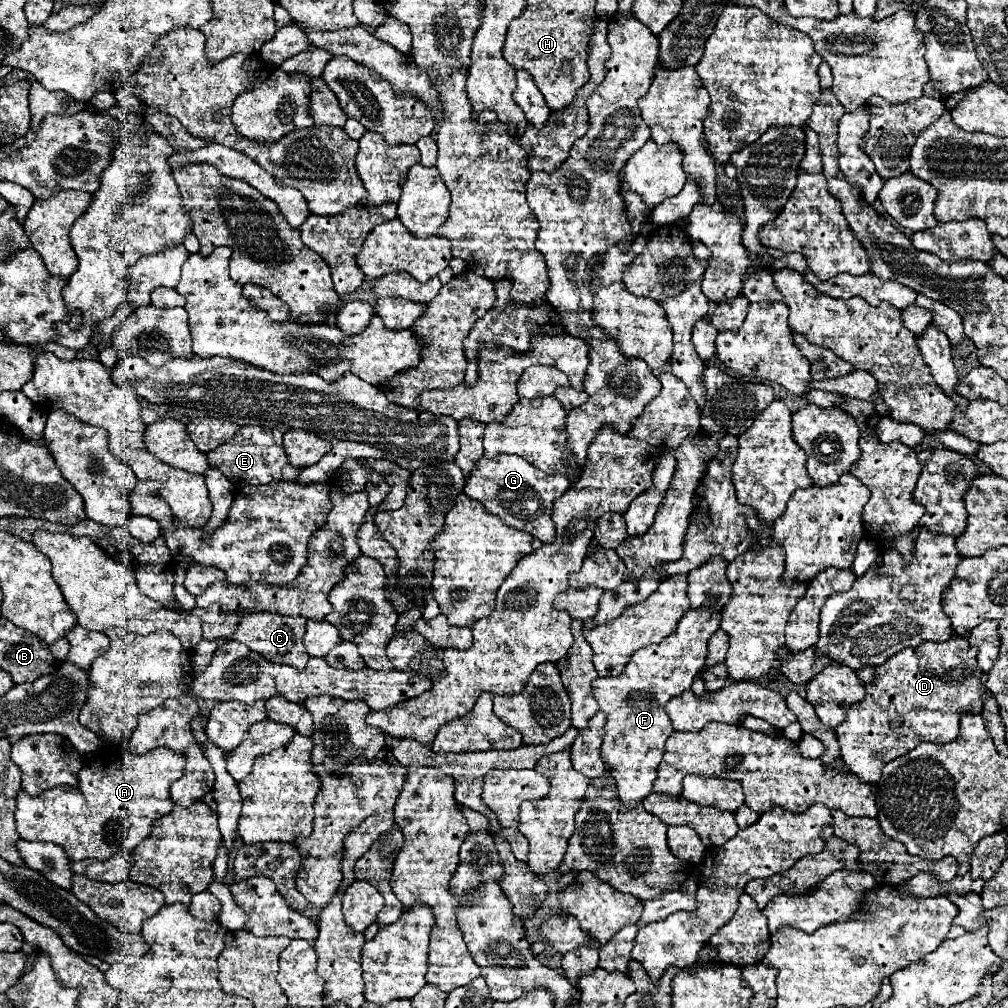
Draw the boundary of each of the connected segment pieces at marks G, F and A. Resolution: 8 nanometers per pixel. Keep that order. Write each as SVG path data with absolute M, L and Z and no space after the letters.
M497 455L495 459L481 459L473 465L473 473L467 479L465 495L479 501L489 513L501 517L501 521L519 531L527 531L543 543L549 543L555 533L551 521L553 501L561 497L569 487L569 481L563 473L547 475L541 469L529 465L523 457L517 455Z
M689 609L677 623L675 633L665 637L659 645L649 645L639 649L629 663L625 665L623 673L617 677L597 677L593 681L593 697L599 703L599 709L607 715L605 723L605 735L603 735L603 745L601 745L601 757L603 761L615 769L615 779L617 779L617 793L623 805L637 807L641 801L653 791L653 783L657 777L657 767L663 757L665 741L673 733L669 715L665 713L665 705L669 699L677 697L685 689L691 687L695 675L705 667L705 657L707 657L707 641L709 637L719 629L719 613L709 613L707 609Z
M157 747L141 757L127 753L119 759L99 757L93 761L97 763L79 771L79 785L85 789L61 785L43 791L39 797L31 797L23 789L17 793L15 821L21 839L57 843L73 861L105 861L117 853L133 851L149 835L151 823L173 809L169 789L183 775L183 755Z

